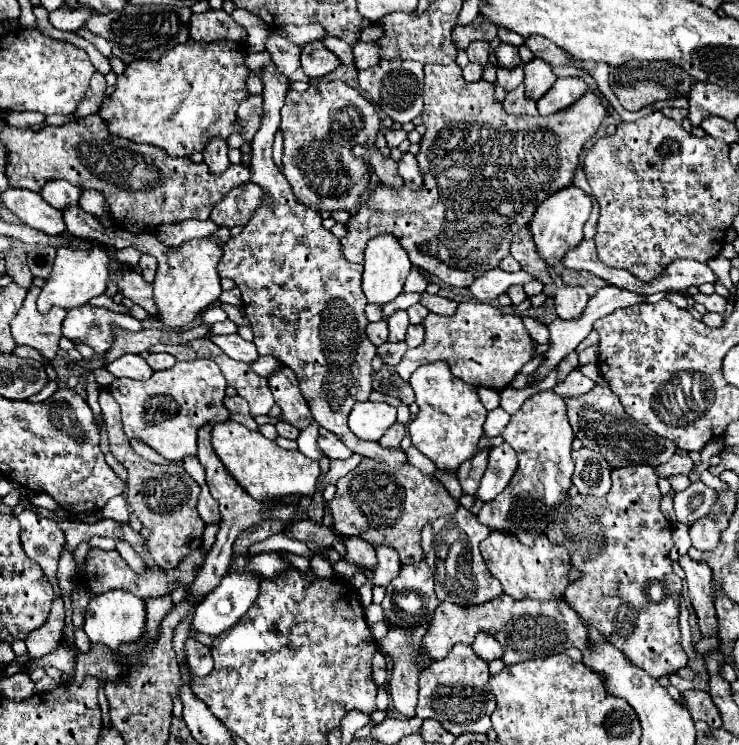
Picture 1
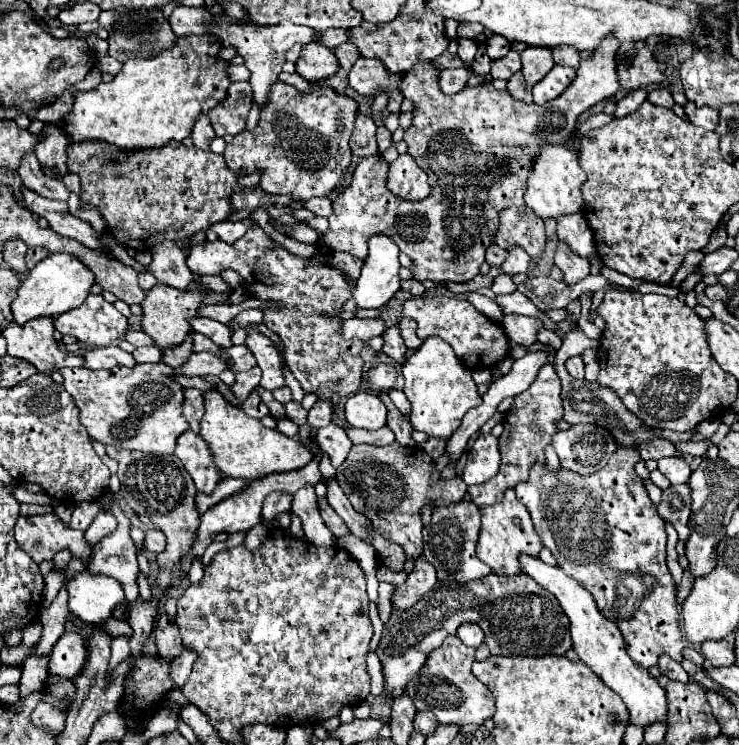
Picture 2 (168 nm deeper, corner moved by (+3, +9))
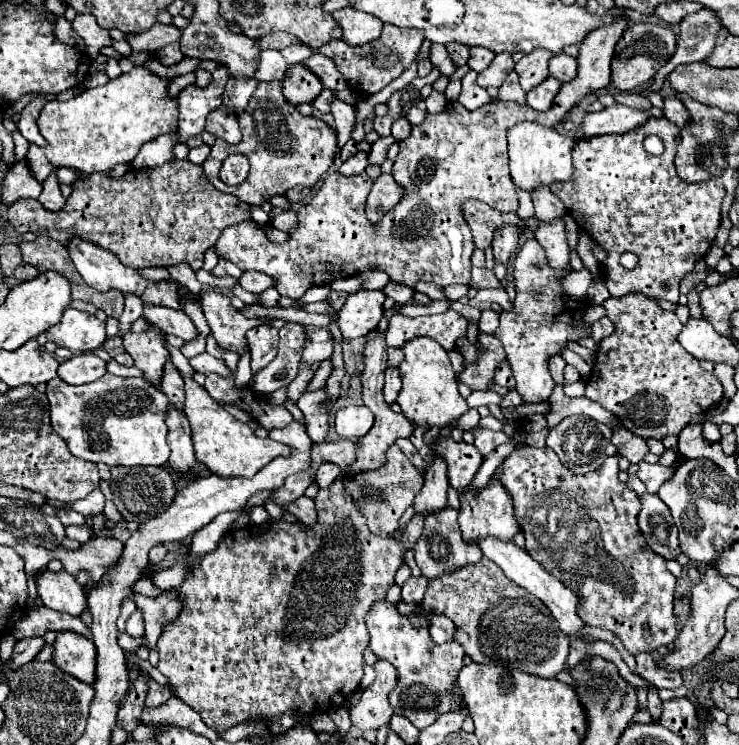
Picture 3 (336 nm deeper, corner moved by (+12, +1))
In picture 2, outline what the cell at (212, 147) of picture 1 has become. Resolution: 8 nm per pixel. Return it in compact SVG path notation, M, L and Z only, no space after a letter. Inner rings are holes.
M201 115L201 117L195 121L195 127L193 127L191 137L193 137L197 149L209 149L211 141L213 141L217 135L215 135L215 131L213 131L207 115Z

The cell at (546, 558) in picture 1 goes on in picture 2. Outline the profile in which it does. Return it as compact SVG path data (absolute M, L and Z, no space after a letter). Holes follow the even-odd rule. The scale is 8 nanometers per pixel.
M505 491L505 497L501 503L495 503L491 507L481 507L481 533L477 541L477 557L487 563L497 575L517 575L521 571L519 555L527 553L533 557L539 557L539 551L543 549L543 543L539 535L533 529L533 519L529 511L523 507L523 503L515 497L515 491Z

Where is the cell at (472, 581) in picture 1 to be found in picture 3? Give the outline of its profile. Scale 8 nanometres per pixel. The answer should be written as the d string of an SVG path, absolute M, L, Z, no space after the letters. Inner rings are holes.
M446 507L424 519L424 533L418 539L418 543L414 545L414 555L416 555L416 563L422 569L424 577L432 579L442 573L452 573L468 563L478 563L482 557L482 551L478 545L462 539L460 527L458 527L458 509Z

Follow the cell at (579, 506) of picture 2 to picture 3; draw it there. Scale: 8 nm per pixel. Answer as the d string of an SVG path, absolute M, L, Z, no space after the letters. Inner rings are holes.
M524 445L514 449L502 461L500 481L514 499L514 517L526 535L526 551L542 563L542 567L560 579L578 595L578 615L586 625L608 629L616 633L624 647L636 655L642 651L658 649L660 645L670 645L676 639L676 621L672 613L674 583L676 577L666 569L666 559L656 555L646 547L636 515L640 513L638 495L618 481L618 457L608 457L596 471L586 475L574 475L568 471L558 455L548 449L534 449ZM558 527L574 527L576 535L586 535L590 541L578 543L576 539L558 543Z

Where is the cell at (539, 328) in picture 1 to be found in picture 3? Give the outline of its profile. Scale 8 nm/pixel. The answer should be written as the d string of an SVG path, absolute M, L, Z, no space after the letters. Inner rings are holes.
M554 355L550 359L550 373L558 385L564 385L564 367L566 367L566 361L560 355Z

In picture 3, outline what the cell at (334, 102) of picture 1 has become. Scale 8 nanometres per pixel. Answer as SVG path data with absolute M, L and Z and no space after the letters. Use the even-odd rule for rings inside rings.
M280 81L258 83L256 91L248 101L248 107L236 117L244 135L242 143L228 145L222 139L216 139L216 143L210 147L210 155L202 163L202 169L206 179L218 191L236 195L248 205L260 205L268 201L272 195L284 195L288 189L296 185L314 187L326 175L328 167L334 161L334 153L338 151L336 133L324 121L298 113L298 109L284 99ZM232 153L242 153L250 159L250 173L246 181L234 187L222 183L218 177L222 161Z

